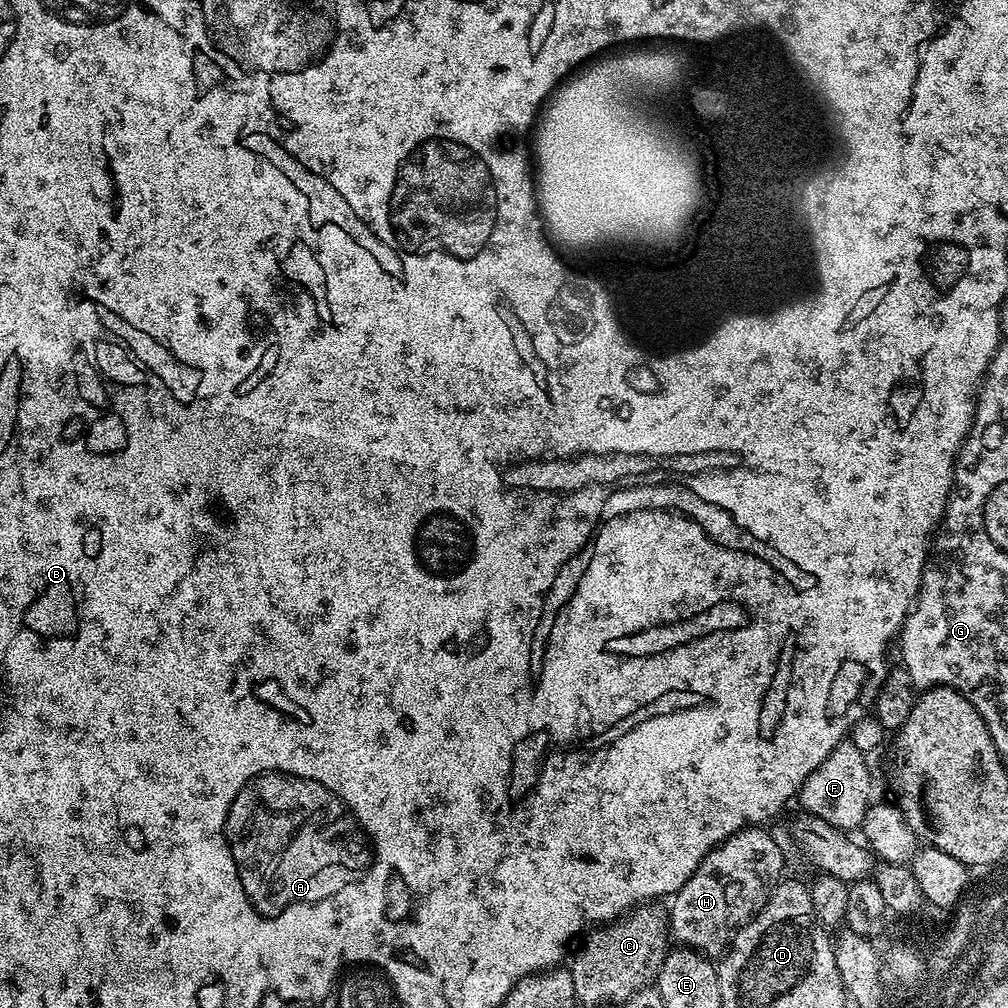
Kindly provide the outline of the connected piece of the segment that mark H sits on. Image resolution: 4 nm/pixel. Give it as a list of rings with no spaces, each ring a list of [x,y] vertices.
[[[749,826],[741,832],[736,832],[729,840],[723,840],[714,848],[698,866],[698,870],[694,870],[692,877],[677,890],[675,896],[671,897],[671,939],[677,945],[691,948],[693,952],[701,953],[705,957],[719,957],[731,945],[736,931],[756,917],[762,910],[762,906],[766,906],[777,884],[781,883],[785,875],[783,872],[784,852],[776,845],[775,838],[768,833],[768,830],[760,826]]]

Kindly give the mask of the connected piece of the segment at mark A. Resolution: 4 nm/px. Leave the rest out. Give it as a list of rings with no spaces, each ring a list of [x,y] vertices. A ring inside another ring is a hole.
[[[260,768],[260,772],[244,776],[244,780],[240,780],[240,788],[232,792],[228,808],[224,808],[220,836],[224,836],[224,848],[228,848],[228,860],[232,860],[232,868],[236,868],[238,882],[242,882],[242,890],[246,890],[244,904],[248,904],[248,908],[252,908],[252,916],[256,916],[256,920],[264,920],[264,924],[280,920],[280,916],[284,916],[284,912],[292,912],[292,908],[320,908],[320,904],[336,900],[344,888],[356,888],[360,880],[368,880],[368,876],[372,876],[372,868],[380,864],[380,840],[368,832],[368,824],[364,824],[364,820],[360,820],[360,812],[348,804],[348,796],[344,796],[344,792],[336,792],[336,788],[332,788],[332,784],[324,784],[324,780],[316,781],[316,776],[304,776],[304,772],[292,772],[292,768]]]

